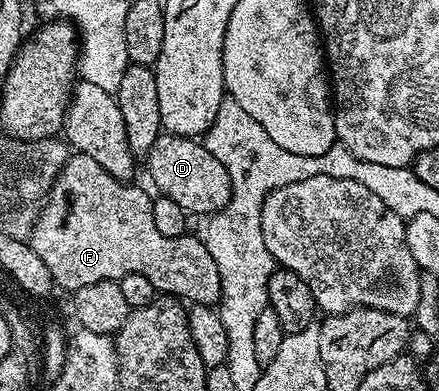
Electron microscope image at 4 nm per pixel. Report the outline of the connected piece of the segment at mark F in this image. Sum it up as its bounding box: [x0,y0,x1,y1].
[29,154,222,307]

